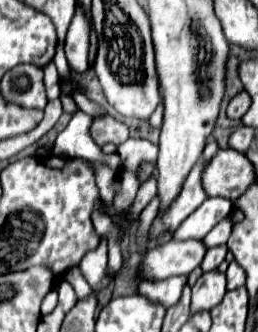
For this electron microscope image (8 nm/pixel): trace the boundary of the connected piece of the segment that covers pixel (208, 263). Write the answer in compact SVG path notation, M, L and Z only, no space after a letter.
M219 246L219 248L211 248L207 254L205 254L205 258L203 258L203 262L201 262L201 268L203 268L203 272L209 272L209 270L215 270L223 260L225 260L225 254L227 254L227 248L225 246Z

